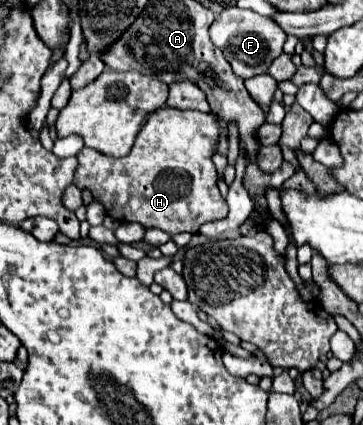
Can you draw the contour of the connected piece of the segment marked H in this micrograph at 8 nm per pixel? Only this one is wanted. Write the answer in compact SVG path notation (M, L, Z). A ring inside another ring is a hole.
M163 106L155 110L125 158L113 158L93 148L77 154L79 166L73 184L91 190L93 198L105 206L107 216L117 222L137 222L145 228L161 228L175 236L179 232L197 234L201 224L221 220L229 208L217 188L217 172L211 154L217 152L219 126L215 116L197 110Z

